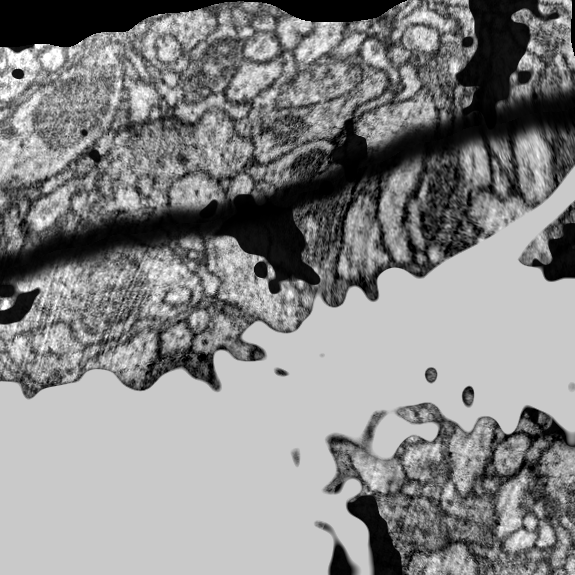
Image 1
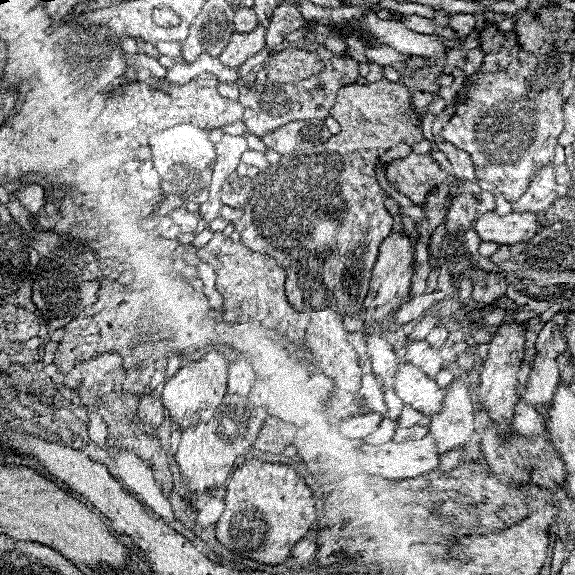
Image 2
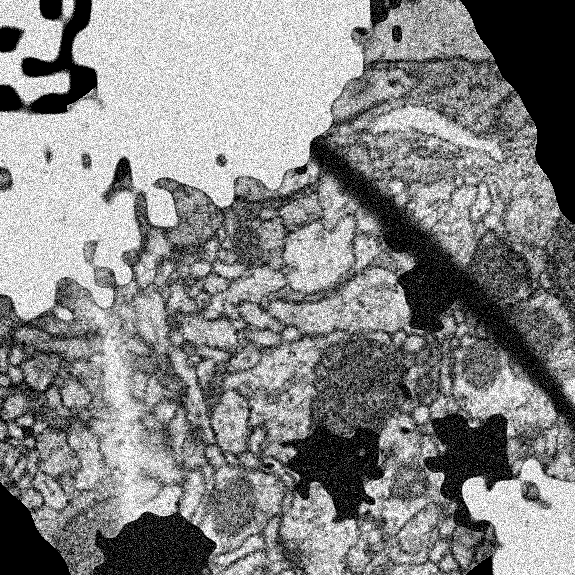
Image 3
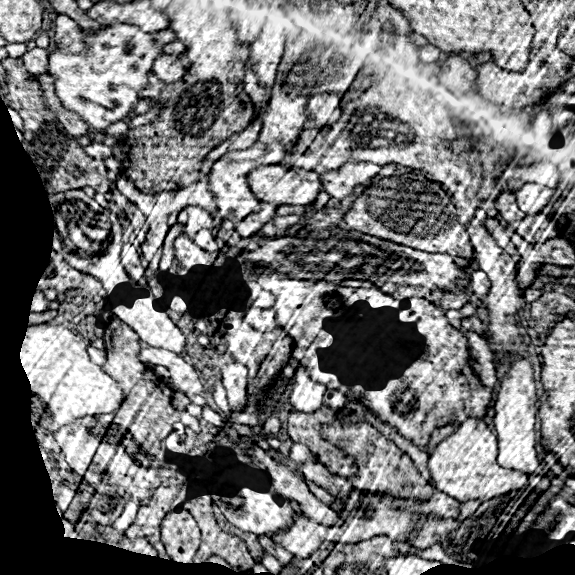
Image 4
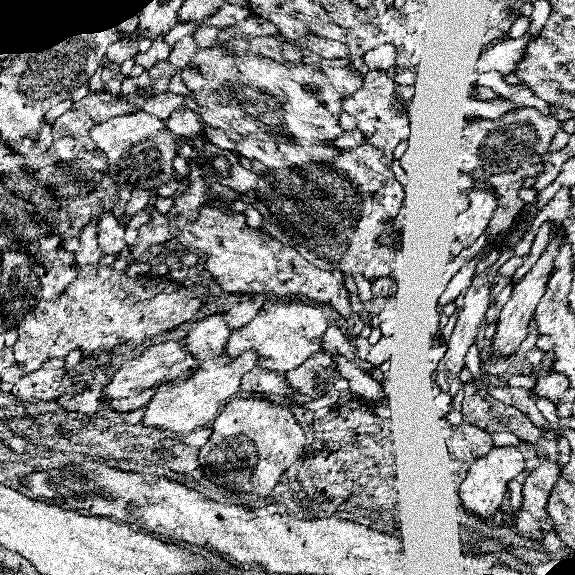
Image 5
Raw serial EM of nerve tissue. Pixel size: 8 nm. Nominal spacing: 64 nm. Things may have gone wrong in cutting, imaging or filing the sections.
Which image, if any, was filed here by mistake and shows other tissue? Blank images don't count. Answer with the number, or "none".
4

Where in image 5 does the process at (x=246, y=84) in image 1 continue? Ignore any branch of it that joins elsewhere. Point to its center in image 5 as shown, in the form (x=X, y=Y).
(x=197, y=7)

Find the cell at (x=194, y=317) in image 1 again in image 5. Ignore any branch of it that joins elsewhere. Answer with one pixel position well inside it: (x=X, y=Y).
(x=241, y=314)

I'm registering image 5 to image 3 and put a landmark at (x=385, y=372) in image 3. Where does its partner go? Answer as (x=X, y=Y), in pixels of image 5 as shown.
(x=278, y=205)

